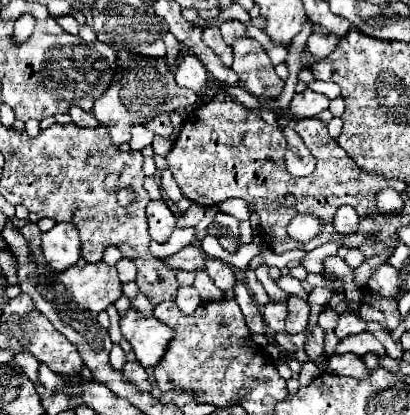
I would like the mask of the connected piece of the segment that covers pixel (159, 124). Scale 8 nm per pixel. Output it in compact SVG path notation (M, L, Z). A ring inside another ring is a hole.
M159 114L151 122L147 122L145 128L149 128L151 132L155 132L155 134L159 134L163 138L169 138L173 134L173 128L171 128L171 122L169 122L169 114Z

